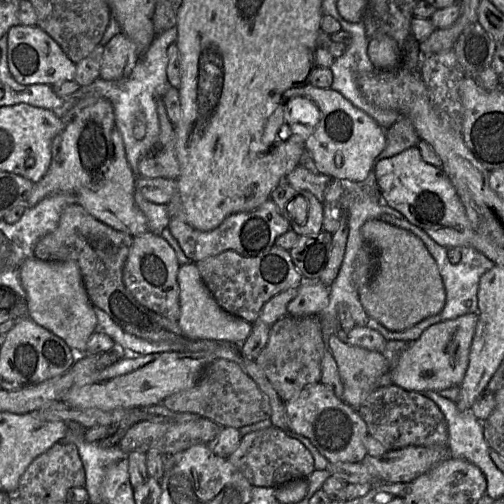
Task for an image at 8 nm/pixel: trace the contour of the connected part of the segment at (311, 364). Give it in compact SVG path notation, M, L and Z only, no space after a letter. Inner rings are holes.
M286 315L276 321L270 329L266 346L255 362L283 402L295 398L308 384L321 379L321 359L326 350L319 315L295 317Z

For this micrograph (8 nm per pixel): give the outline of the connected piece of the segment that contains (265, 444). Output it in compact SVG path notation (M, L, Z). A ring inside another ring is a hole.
M274 426L244 435L237 449L227 459L253 486L258 487L277 488L294 479L307 478L315 470L314 459L308 449L300 441L291 437L290 432Z

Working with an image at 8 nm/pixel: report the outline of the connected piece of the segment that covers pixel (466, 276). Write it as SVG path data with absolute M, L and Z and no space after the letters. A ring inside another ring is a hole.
M381 214L378 217L378 220L382 220L388 224L394 225L399 228L403 228L412 232L414 235L419 237L429 253L435 259L440 275L443 280L445 293L446 293L446 303L441 312L436 315L425 318L414 326L407 328L405 330L400 331L387 331L380 324L376 323L376 328L374 330L381 333L384 338L388 340L403 340L407 342L413 342L417 340L421 334L431 325L438 323L444 320L455 319L459 316L465 315L467 313L477 313L478 314L478 289L479 289L479 281L482 274L484 274L489 269L493 268L496 265L493 261L483 255L481 252L476 250L473 247L463 246L460 248L461 250L461 259L457 264L452 264L449 262L447 257L447 248L439 245L435 242L425 231L421 228L410 223L406 218L398 219L390 214ZM478 260L479 264L477 266L473 265L473 261Z

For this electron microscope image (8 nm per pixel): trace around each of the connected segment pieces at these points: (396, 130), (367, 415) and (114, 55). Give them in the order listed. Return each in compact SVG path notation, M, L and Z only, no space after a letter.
M401 117L386 130L387 144L385 149L376 157L375 164L384 158L390 158L404 150L416 147L420 137L415 131L412 122L407 117Z
M393 383L377 387L357 409L364 419L368 433L386 449L409 446L447 447L448 423L437 404L423 393L407 391Z
M119 33L104 46L100 79L123 79L132 72L139 60L135 43L124 33Z

